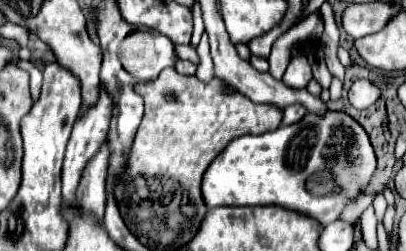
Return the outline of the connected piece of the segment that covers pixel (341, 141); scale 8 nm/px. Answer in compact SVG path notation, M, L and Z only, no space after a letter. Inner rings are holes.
M329 110L329 114L325 114L325 118L321 118L321 114L305 114L299 122L295 122L291 126L279 126L277 130L261 134L261 136L251 136L249 134L249 136L241 136L241 138L231 140L227 144L227 148L211 162L209 170L203 176L201 190L203 190L205 204L209 208L215 208L215 206L279 204L279 206L309 214L309 216L317 218L325 226L329 222L335 222L341 216L341 212L347 206L347 202L357 198L365 190L365 186L369 184L371 176L375 174L375 168L377 168L377 158L375 158L375 152L373 152L373 146L371 146L371 140L367 136L365 128L355 118L351 118L349 114ZM339 156L345 156L345 160L349 160L349 158L361 160L361 168L355 168L355 172L353 172L353 168L347 168L353 178L345 178L345 186L341 186L341 192L325 194L325 198L317 198L315 194L309 194L309 190L305 190L305 178L309 178L311 174L319 172L319 168L325 170L331 162L335 164Z

